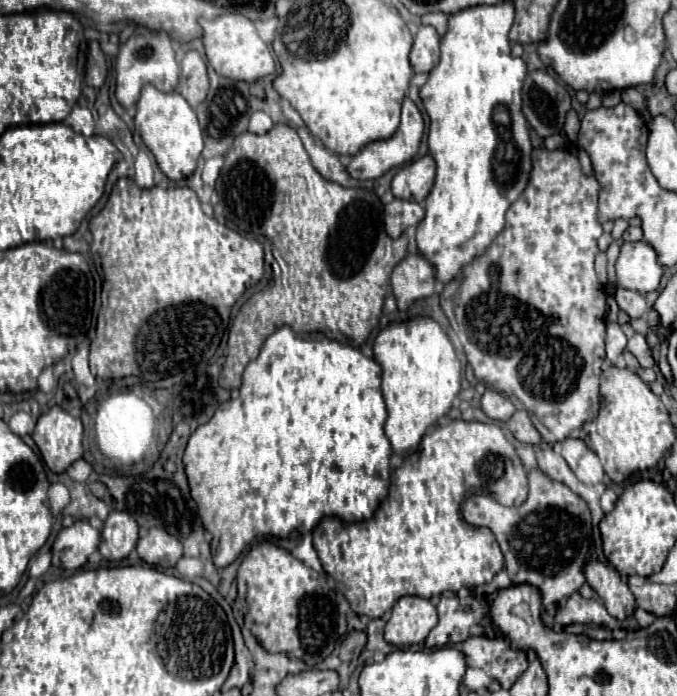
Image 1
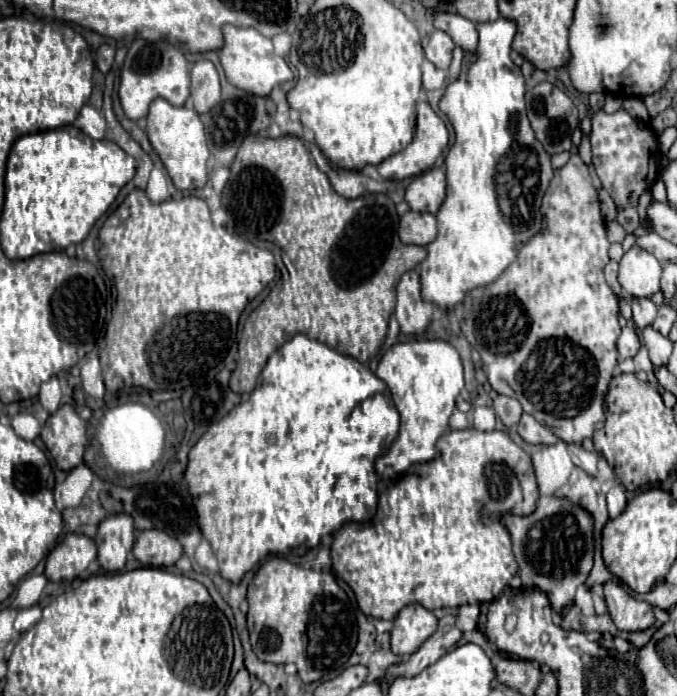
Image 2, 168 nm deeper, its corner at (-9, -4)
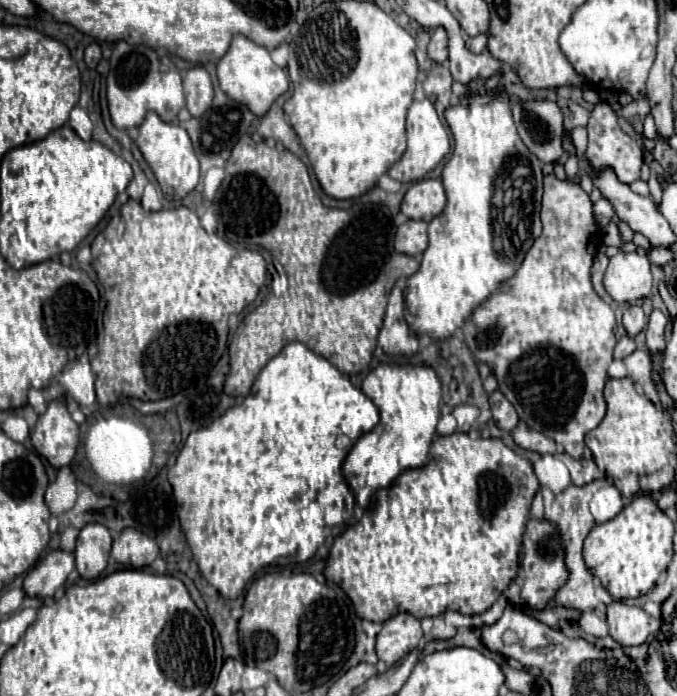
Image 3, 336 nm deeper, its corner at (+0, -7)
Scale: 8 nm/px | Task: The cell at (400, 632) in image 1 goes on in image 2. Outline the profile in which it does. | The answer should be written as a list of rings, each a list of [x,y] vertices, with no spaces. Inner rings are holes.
[[[411,603],[399,611],[391,629],[391,651],[395,655],[415,653],[437,629],[437,617],[423,605]]]

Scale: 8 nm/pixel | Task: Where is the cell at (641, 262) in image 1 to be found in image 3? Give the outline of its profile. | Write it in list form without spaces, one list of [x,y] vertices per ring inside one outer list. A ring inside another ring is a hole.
[[[618,252],[612,256],[604,274],[604,288],[618,304],[646,298],[652,290],[648,258],[636,252]]]

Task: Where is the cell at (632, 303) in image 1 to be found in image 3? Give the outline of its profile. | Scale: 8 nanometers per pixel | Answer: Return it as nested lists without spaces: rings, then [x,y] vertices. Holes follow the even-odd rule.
[[[632,304],[628,310],[624,310],[623,312],[622,326],[624,330],[628,332],[628,336],[634,338],[638,332],[644,330],[646,320],[648,320],[648,318],[646,318],[644,310],[642,310],[638,304]]]

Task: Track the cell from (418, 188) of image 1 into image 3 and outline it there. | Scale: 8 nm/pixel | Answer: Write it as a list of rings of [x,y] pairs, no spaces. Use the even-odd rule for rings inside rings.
[[[426,178],[414,182],[402,200],[402,214],[412,220],[426,220],[430,222],[434,216],[442,212],[446,204],[444,188],[440,180]]]

